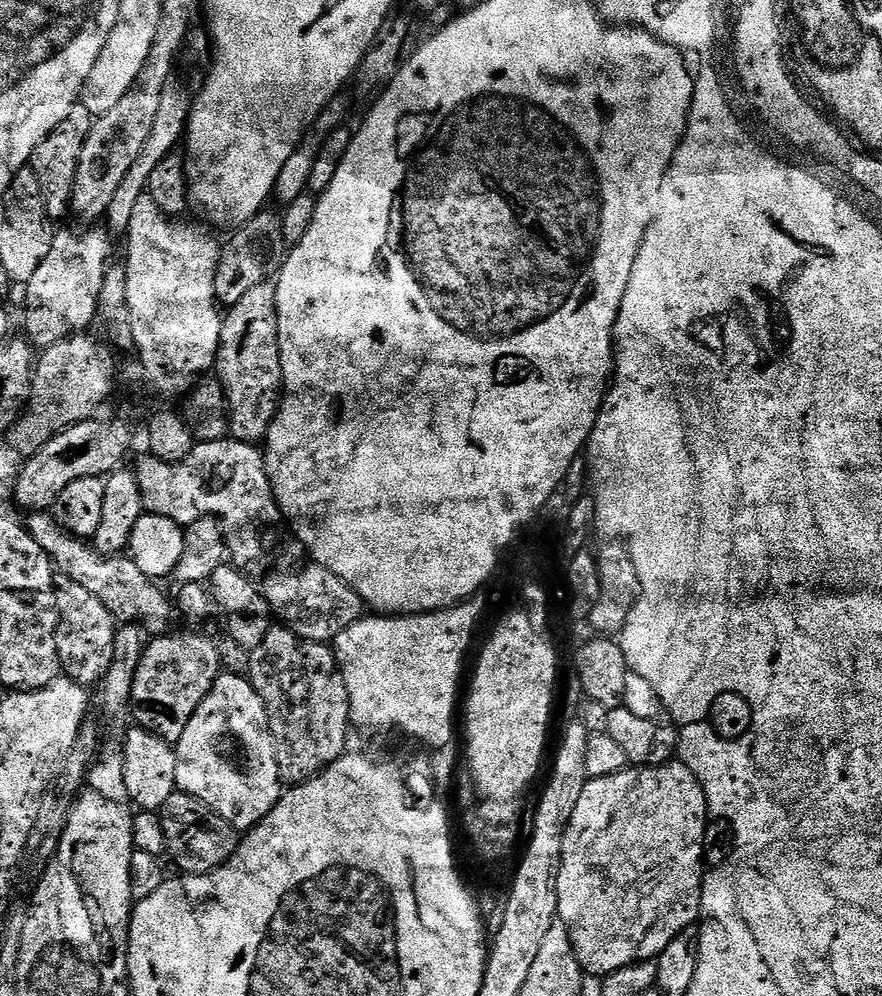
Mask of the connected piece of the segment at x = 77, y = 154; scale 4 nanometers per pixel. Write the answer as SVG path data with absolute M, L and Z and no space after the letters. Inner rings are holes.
M78 102L70 110L70 114L66 114L66 118L62 118L62 122L58 122L58 126L54 126L54 130L50 130L50 134L46 134L42 142L38 142L32 155L30 167L38 178L38 186L42 186L46 214L54 222L60 222L64 215L69 215L74 174L78 174L78 158L82 158L82 146L86 146L86 138L90 138L93 119L90 110L86 110L86 106Z

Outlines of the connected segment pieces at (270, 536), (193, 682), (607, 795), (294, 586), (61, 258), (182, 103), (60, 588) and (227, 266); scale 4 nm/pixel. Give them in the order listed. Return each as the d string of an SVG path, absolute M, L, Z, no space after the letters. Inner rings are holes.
M225 438L223 440L215 440L214 442L206 442L205 444L196 442L193 443L190 454L186 454L186 458L182 458L182 462L162 462L157 456L151 454L144 454L144 457L134 465L134 471L136 474L136 481L138 486L142 490L142 498L144 499L145 509L153 516L161 516L162 518L170 518L174 522L178 522L181 526L187 526L198 522L199 520L207 520L209 518L215 518L220 521L221 525L226 532L226 548L230 553L230 560L235 567L244 570L253 570L252 568L272 568L268 570L280 570L285 566L292 566L296 560L296 555L301 555L302 549L296 539L292 534L292 529L286 523L283 514L280 513L280 507L276 501L276 496L272 492L272 483L268 477L268 468L264 464L264 452L261 451L259 447L255 444L247 444L241 440L234 440L231 438ZM260 520L260 532L243 532L243 528L248 528L251 524L256 524Z
M184 632L181 636L165 634L149 639L144 646L142 662L138 662L138 674L134 674L134 690L130 716L135 727L144 728L150 734L175 746L190 726L194 710L210 694L214 682L222 675L220 652L212 640Z
M679 762L659 764L653 768L628 766L621 772L589 779L578 797L578 806L574 806L574 814L570 814L570 822L566 826L566 834L562 842L562 862L556 883L558 918L569 931L569 940L573 944L574 954L587 975L603 978L609 976L614 970L622 970L622 966L641 964L644 960L655 961L666 950L666 946L674 941L674 938L699 921L700 899L706 871L704 835L708 832L708 804L710 804L710 797L702 790L698 778L694 778L694 774L690 774L688 767Z
M315 562L309 565L301 572L280 570L269 575L272 577L262 584L264 597L272 609L273 617L294 634L319 644L335 642L342 630L354 626L354 622L362 619L366 605L349 584L338 578L338 574Z
M88 226L85 232L57 231L54 246L50 246L50 254L46 254L42 266L30 278L24 292L24 332L33 349L43 350L62 342L71 336L78 336L89 331L88 327L96 324L98 296L101 293L103 278L110 265L108 259L109 233L100 226Z
M173 74L166 82L166 87L162 89L156 121L154 121L154 127L150 129L150 138L146 138L146 143L143 144L142 151L138 154L134 166L130 166L130 170L126 170L126 178L122 178L122 182L110 202L106 217L106 228L109 233L127 233L130 217L134 215L134 205L138 202L138 198L142 198L146 194L150 174L154 174L154 170L158 167L158 162L162 162L162 158L173 155L179 149L176 148L179 144L181 147L188 130L188 119L192 117L193 103L194 92L191 92L179 80L179 75Z
M62 575L56 576L56 609L58 610L58 626L56 641L58 642L58 658L63 675L75 684L85 686L99 685L103 681L106 670L110 670L110 662L114 658L114 634L118 621L90 594Z
M262 210L254 218L240 225L221 247L218 270L214 274L214 294L217 304L225 309L234 307L241 298L253 289L269 283L279 273L286 259L286 245L282 238L281 213Z

